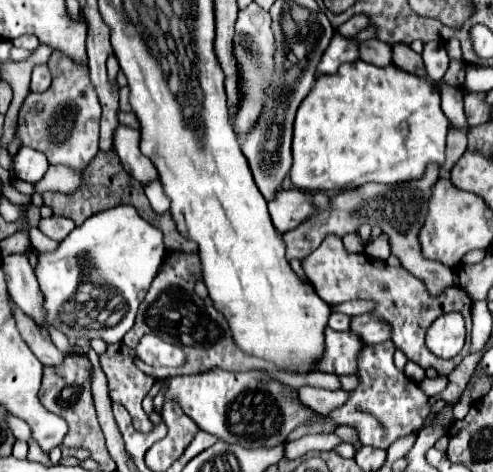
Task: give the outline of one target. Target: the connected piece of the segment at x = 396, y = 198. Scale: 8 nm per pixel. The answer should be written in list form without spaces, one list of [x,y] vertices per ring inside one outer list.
[[[430,166],[430,170],[426,170],[426,178],[420,178],[418,182],[402,182],[402,184],[394,184],[394,186],[366,184],[366,186],[358,186],[354,190],[344,190],[344,192],[332,196],[328,210],[314,212],[306,222],[302,222],[300,226],[296,226],[294,230],[290,230],[282,236],[282,240],[286,244],[286,260],[290,262],[296,258],[302,262],[308,254],[312,254],[322,244],[322,240],[328,234],[346,236],[348,232],[358,232],[358,228],[362,224],[380,226],[382,234],[386,234],[390,240],[392,254],[398,256],[398,260],[402,262],[402,268],[408,270],[418,280],[422,280],[426,290],[430,292],[430,296],[440,296],[446,288],[456,284],[454,270],[446,270],[442,264],[422,258],[420,246],[418,246],[418,230],[422,228],[422,222],[426,218],[430,188],[436,180],[438,180],[438,166]]]

